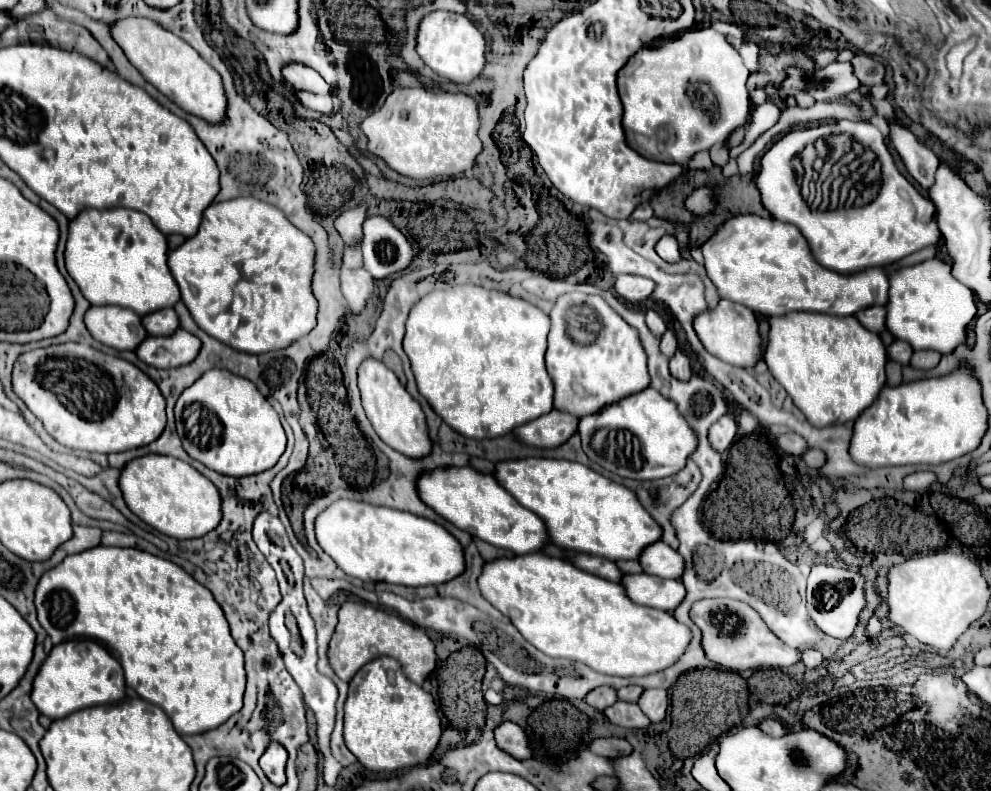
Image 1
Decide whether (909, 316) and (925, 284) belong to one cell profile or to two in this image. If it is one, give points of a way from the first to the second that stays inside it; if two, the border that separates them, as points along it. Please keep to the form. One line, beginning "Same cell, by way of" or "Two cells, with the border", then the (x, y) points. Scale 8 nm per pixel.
Same cell, by way of (919, 300)

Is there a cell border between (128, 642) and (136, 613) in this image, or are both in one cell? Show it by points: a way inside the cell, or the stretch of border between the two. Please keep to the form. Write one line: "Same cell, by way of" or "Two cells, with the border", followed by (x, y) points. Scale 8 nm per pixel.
Same cell, by way of (126, 627)

